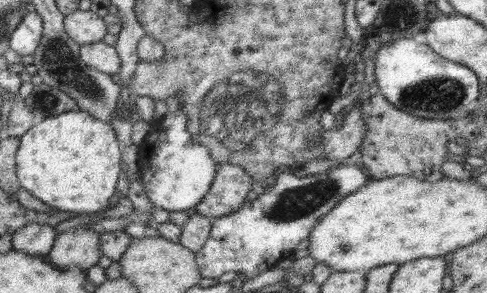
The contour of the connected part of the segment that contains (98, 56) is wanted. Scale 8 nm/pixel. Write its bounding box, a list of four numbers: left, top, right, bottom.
[79,41,121,77]

